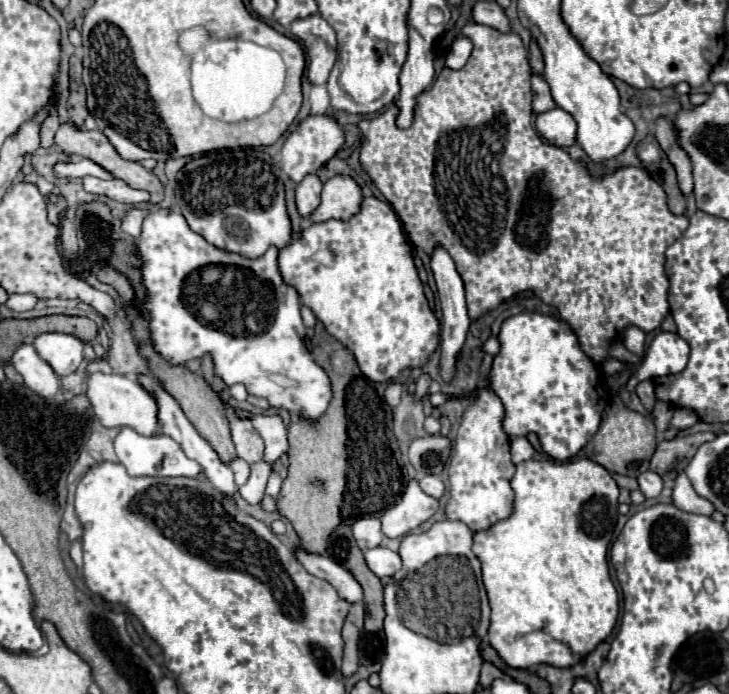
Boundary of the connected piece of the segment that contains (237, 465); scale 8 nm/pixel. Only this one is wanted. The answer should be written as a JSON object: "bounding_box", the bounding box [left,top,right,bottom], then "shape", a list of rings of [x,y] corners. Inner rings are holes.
{"bounding_box":[230,458,250,486],"shape":[[[236,458],[236,460],[232,460],[232,462],[230,462],[230,468],[232,468],[232,472],[234,472],[236,484],[238,484],[238,486],[242,486],[242,484],[248,480],[248,476],[250,476],[250,466],[248,466],[244,460]]]}

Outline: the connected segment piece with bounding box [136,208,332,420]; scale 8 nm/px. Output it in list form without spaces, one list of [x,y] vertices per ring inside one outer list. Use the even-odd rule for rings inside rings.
[[[160,208],[144,218],[138,238],[138,254],[142,258],[142,276],[148,290],[144,306],[150,310],[150,334],[158,354],[170,364],[184,364],[202,354],[212,354],[216,376],[228,386],[244,384],[250,396],[266,398],[272,408],[296,414],[302,420],[318,420],[326,412],[332,390],[326,372],[314,362],[304,344],[304,324],[300,318],[298,292],[288,286],[278,272],[278,250],[270,248],[260,258],[242,258],[208,244],[200,234],[192,232],[184,216]]]

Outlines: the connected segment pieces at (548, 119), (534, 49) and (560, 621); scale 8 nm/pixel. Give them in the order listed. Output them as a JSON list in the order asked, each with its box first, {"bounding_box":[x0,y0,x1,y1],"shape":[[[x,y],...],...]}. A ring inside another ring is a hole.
[{"bounding_box":[536,108,576,148],"shape":[[[554,108],[536,116],[536,130],[550,142],[560,148],[568,148],[576,144],[576,122],[562,108]]]},{"bounding_box":[530,42,544,76],"shape":[[[536,42],[530,44],[530,68],[532,68],[532,74],[538,74],[538,76],[542,76],[544,72],[544,60],[542,60],[542,54]]]},{"bounding_box":[474,458,618,668],"shape":[[[580,458],[572,462],[550,462],[550,460],[528,460],[516,466],[516,474],[510,480],[510,486],[514,490],[514,510],[512,516],[496,522],[488,530],[480,530],[474,534],[474,554],[482,562],[482,580],[488,592],[492,618],[490,618],[490,630],[488,630],[488,642],[490,646],[500,654],[500,658],[512,666],[512,668],[532,668],[540,664],[550,664],[556,668],[568,668],[574,666],[580,658],[590,654],[602,640],[610,636],[610,632],[616,626],[618,620],[618,592],[610,580],[610,568],[608,568],[608,544],[612,540],[612,530],[616,526],[618,518],[618,486],[612,480],[610,472],[604,470],[600,464],[594,464],[592,460]]]}]

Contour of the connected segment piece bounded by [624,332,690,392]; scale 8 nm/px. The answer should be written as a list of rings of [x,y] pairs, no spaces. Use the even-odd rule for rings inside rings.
[[[658,332],[646,352],[644,362],[630,377],[624,388],[632,392],[636,385],[643,380],[650,380],[656,376],[676,374],[686,368],[690,354],[690,346],[682,340],[676,332]]]

